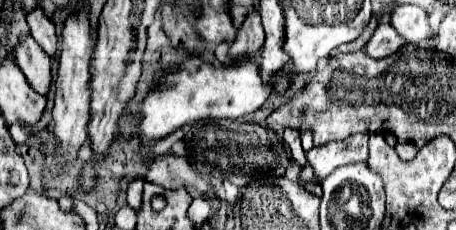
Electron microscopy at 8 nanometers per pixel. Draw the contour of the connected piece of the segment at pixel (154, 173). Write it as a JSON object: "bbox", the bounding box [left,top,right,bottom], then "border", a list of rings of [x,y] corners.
{"bbox":[147,156,217,198],"border":[[[159,156],[151,162],[147,178],[153,184],[159,184],[161,188],[175,190],[179,186],[185,186],[187,190],[195,190],[195,194],[203,198],[215,198],[217,194],[211,190],[207,182],[191,168],[191,164],[185,158],[179,156]]]}

